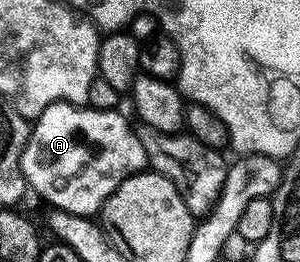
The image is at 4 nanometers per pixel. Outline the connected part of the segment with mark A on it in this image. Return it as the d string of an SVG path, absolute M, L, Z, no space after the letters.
M54 103L49 105L34 120L31 136L23 150L19 168L28 188L36 191L54 210L73 213L74 215L94 216L104 201L114 193L117 185L131 175L138 175L140 171L148 170L147 154L137 137L132 120L122 115L122 110L112 111L92 110L87 105L74 103Z

